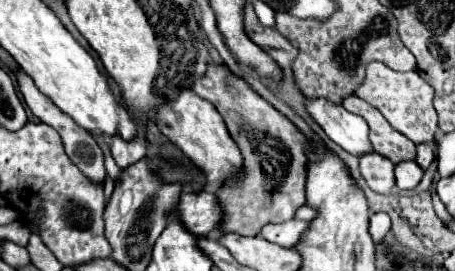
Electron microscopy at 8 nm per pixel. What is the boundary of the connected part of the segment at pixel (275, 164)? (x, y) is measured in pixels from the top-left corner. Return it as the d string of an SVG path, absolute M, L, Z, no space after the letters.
M209 64L205 78L193 84L193 90L209 100L223 116L229 134L245 154L247 176L239 184L225 184L217 190L217 198L225 210L223 232L237 232L243 236L257 236L261 226L273 222L287 222L295 210L305 204L305 176L307 156L303 152L305 136L297 126L265 102L247 82L235 76L227 66Z

